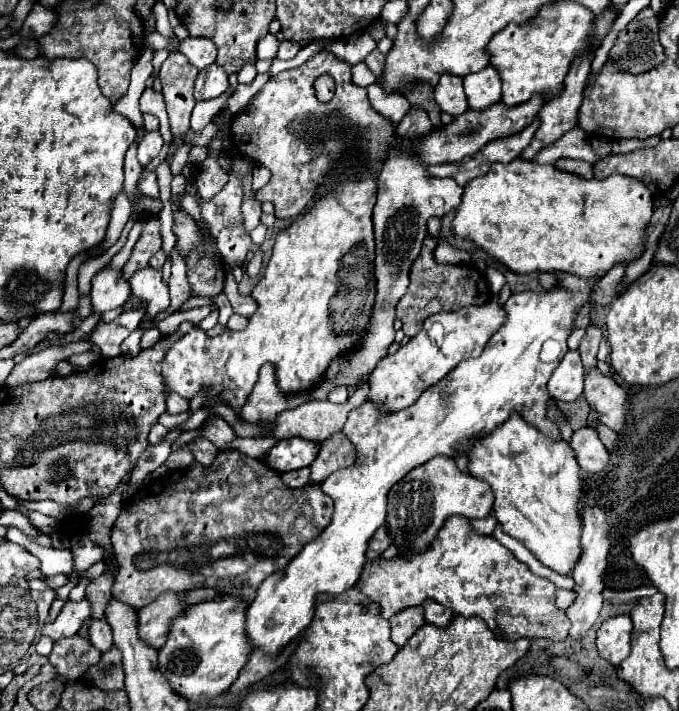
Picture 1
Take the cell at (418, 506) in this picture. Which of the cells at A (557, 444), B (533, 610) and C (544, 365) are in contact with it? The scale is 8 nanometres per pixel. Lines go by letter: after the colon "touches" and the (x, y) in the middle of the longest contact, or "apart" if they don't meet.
A: touches (489, 487)
B: touches (440, 529)
C: touches (406, 474)

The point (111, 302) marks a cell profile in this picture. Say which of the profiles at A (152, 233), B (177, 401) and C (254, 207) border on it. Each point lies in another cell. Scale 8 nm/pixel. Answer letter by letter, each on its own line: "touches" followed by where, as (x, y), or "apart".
A: touches (123, 276)
B: apart
C: apart

